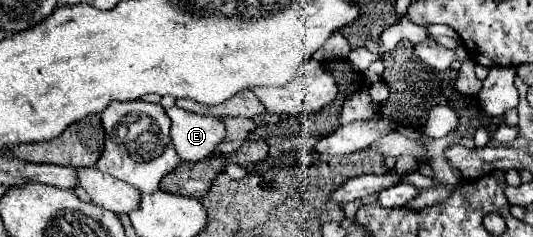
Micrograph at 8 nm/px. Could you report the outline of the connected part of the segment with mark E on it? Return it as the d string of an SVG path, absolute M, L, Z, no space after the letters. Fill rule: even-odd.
M178 107L166 109L172 121L172 143L182 161L202 161L224 141L226 127L218 117L196 115Z

